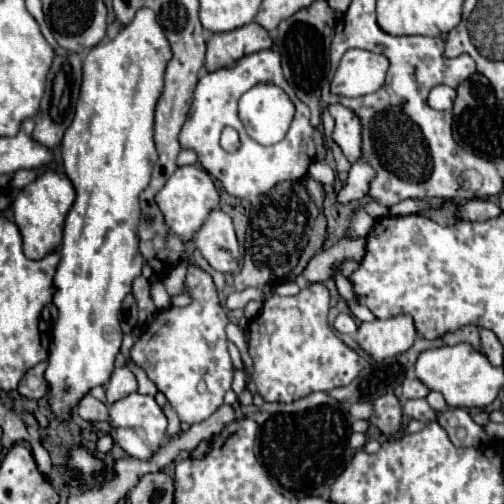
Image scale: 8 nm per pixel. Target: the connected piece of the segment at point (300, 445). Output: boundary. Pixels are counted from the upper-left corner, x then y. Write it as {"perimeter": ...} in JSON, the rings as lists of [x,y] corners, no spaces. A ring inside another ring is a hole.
{"perimeter":[[[320,391],[292,403],[242,407],[242,413],[258,423],[260,463],[276,491],[288,499],[302,499],[310,495],[328,499],[332,483],[342,475],[344,467],[352,459],[348,443],[352,435],[350,405]]]}

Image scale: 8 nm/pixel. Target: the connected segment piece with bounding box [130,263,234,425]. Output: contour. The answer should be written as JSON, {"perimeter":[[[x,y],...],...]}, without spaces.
{"perimeter":[[[188,263],[188,273],[184,279],[184,293],[192,297],[192,303],[186,307],[170,307],[170,309],[158,311],[154,321],[144,329],[140,339],[130,349],[130,357],[138,367],[142,367],[146,371],[148,379],[154,381],[158,391],[162,391],[166,395],[166,399],[170,401],[170,405],[174,407],[178,417],[192,425],[192,423],[200,423],[200,421],[208,419],[224,403],[224,393],[232,385],[234,369],[232,369],[232,361],[228,355],[228,339],[224,333],[224,329],[228,325],[228,315],[226,315],[224,307],[220,305],[218,289],[216,289],[212,277],[198,265]]]}

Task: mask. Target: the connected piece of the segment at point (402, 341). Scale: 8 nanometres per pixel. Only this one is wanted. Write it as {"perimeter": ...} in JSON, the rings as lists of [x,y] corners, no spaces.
{"perimeter":[[[400,315],[392,319],[376,319],[372,323],[360,323],[356,331],[356,343],[372,359],[388,359],[400,355],[412,347],[416,329],[412,317]]]}

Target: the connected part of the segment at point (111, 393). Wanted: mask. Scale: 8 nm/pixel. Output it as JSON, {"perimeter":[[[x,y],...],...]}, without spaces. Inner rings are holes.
{"perimeter":[[[118,367],[118,369],[114,369],[114,373],[112,373],[110,381],[108,381],[108,387],[106,387],[106,403],[112,405],[114,401],[124,399],[126,395],[134,393],[136,389],[138,389],[136,375],[128,367]]]}

